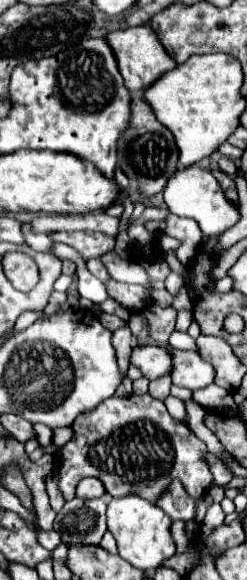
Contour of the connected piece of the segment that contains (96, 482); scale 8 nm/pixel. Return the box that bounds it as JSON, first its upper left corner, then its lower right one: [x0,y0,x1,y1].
[77,478,105,498]

